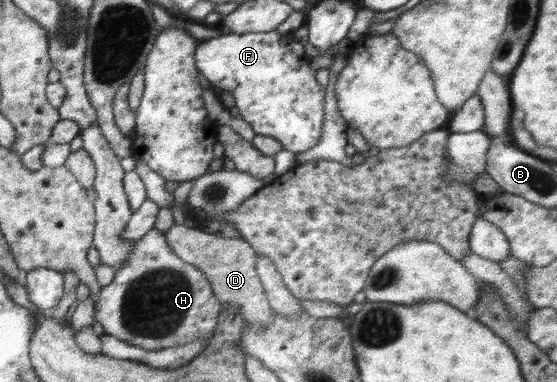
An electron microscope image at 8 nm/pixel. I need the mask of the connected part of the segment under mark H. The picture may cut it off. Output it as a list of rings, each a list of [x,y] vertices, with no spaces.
[[[157,224],[137,240],[133,251],[129,253],[129,259],[116,269],[114,280],[101,288],[93,317],[94,323],[99,323],[105,334],[109,333],[119,340],[140,345],[146,350],[157,351],[189,344],[197,338],[207,340],[207,336],[214,334],[217,327],[221,304],[219,298],[213,294],[205,273],[173,253],[167,245],[164,232]]]

